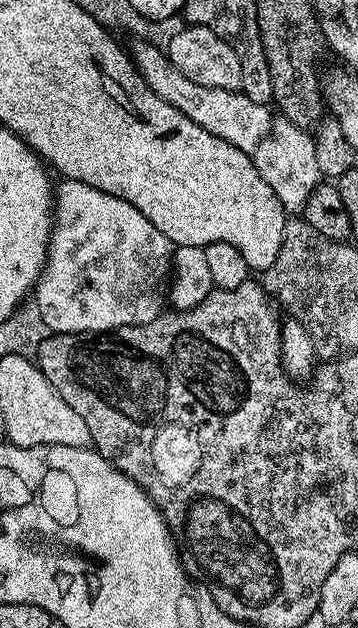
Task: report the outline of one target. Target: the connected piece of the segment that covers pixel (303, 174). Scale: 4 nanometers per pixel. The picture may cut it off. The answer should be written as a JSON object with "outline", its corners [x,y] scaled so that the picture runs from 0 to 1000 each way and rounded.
{"outline":[[[785,188],[768,197],[765,213],[715,236],[709,247],[721,255],[732,282],[760,296],[777,320],[788,320],[796,338],[846,338],[866,307],[877,307],[877,301],[899,288],[888,269],[880,220],[852,204],[821,199],[799,188]]]}

